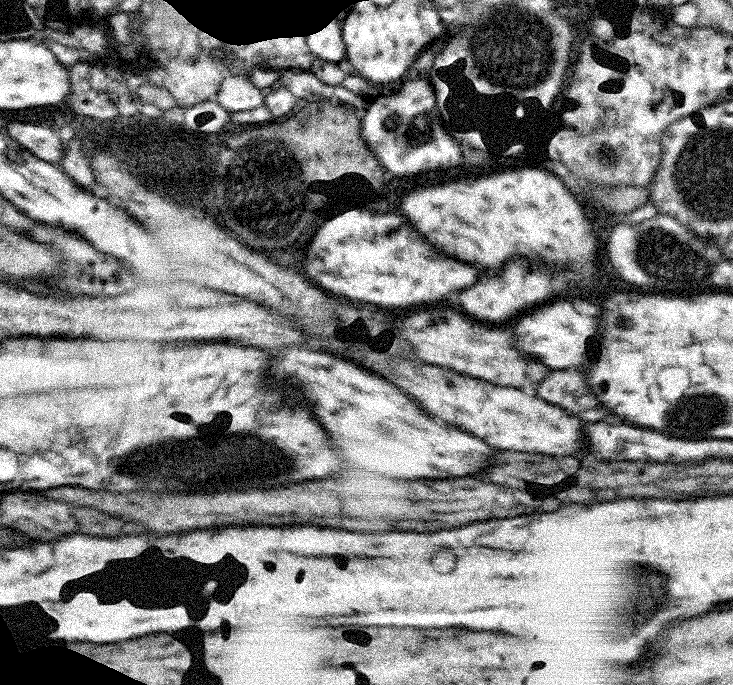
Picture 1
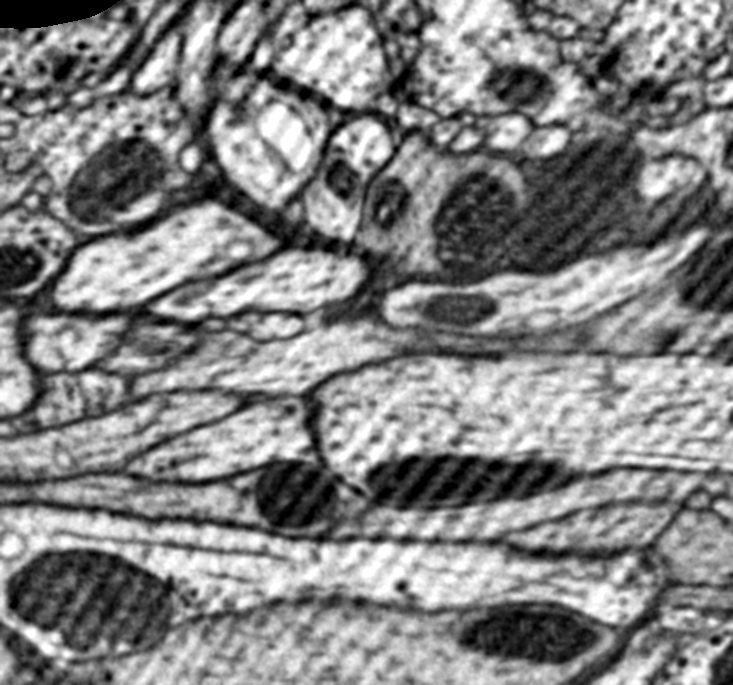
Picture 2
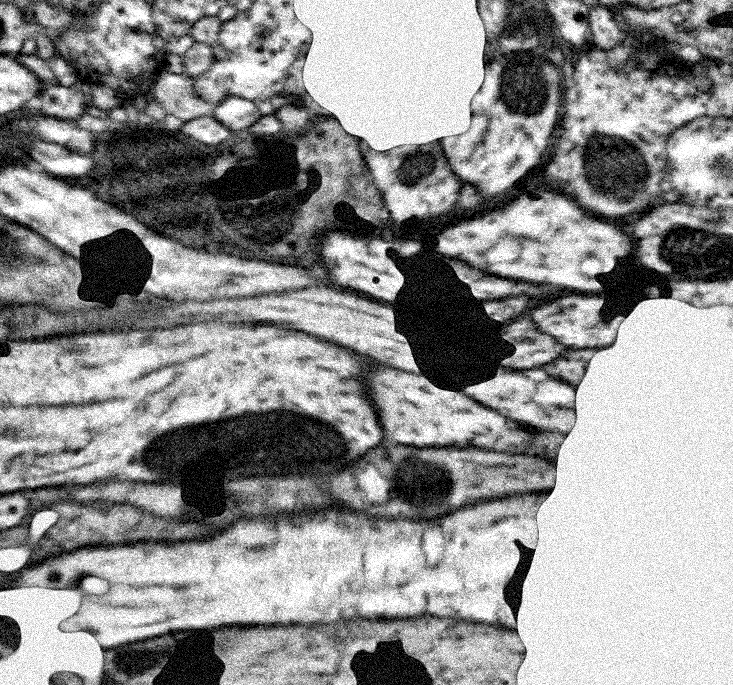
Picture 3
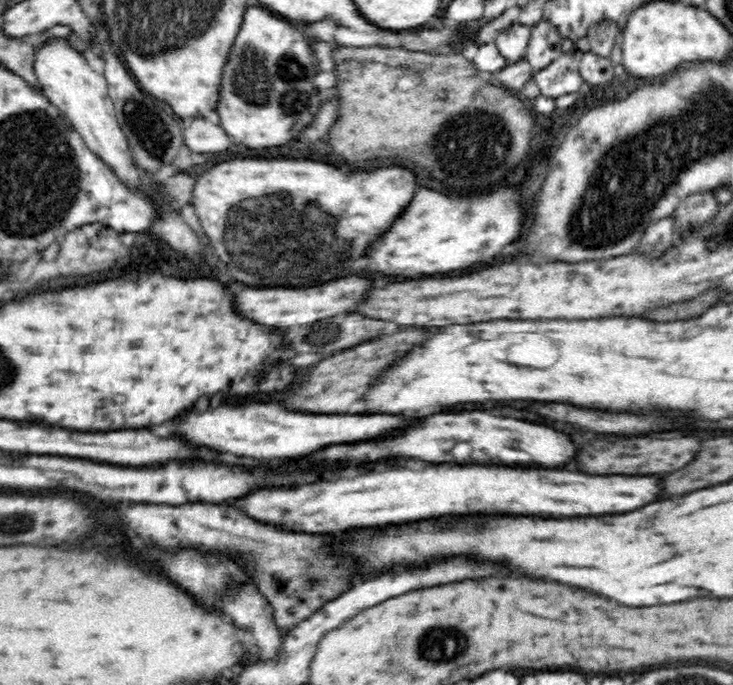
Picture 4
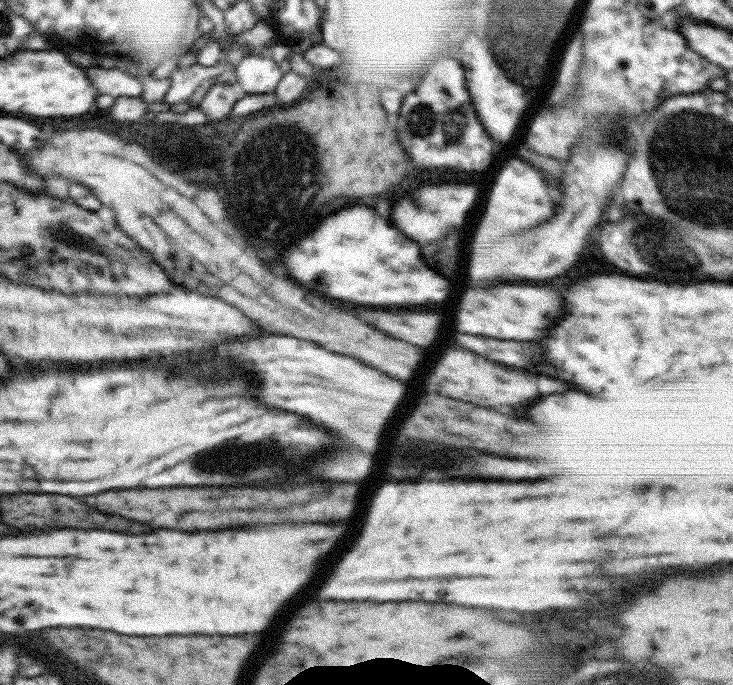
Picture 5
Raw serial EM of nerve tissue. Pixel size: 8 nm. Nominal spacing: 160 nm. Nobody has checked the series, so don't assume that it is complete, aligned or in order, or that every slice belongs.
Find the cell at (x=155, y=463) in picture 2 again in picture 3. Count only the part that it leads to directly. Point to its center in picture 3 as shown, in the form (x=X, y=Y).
(x=416, y=408)

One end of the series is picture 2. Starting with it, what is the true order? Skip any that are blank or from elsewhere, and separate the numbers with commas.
2, 3, 1, 5, 4

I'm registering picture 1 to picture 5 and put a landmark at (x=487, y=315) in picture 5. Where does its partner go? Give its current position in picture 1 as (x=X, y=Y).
(x=504, y=339)

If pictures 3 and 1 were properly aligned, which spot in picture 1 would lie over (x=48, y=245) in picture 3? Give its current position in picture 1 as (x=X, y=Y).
(x=52, y=239)

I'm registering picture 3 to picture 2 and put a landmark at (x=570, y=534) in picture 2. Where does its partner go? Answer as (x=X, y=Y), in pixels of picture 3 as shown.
(x=171, y=540)

